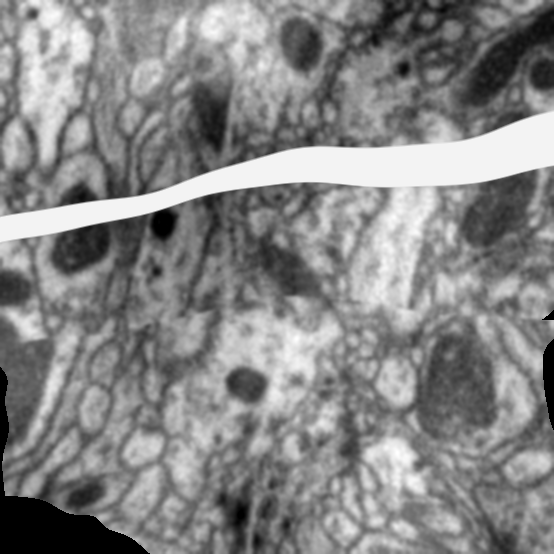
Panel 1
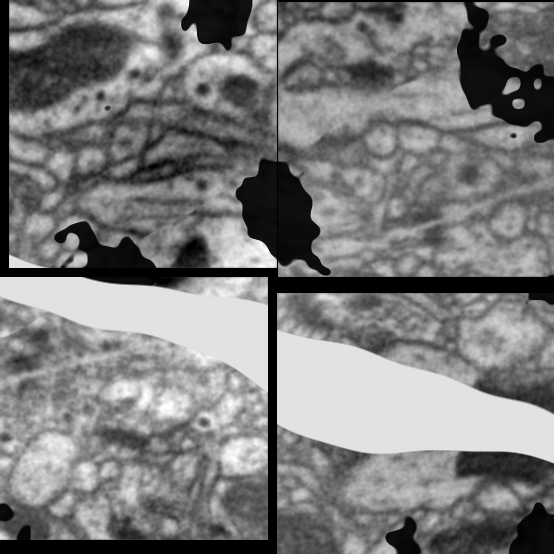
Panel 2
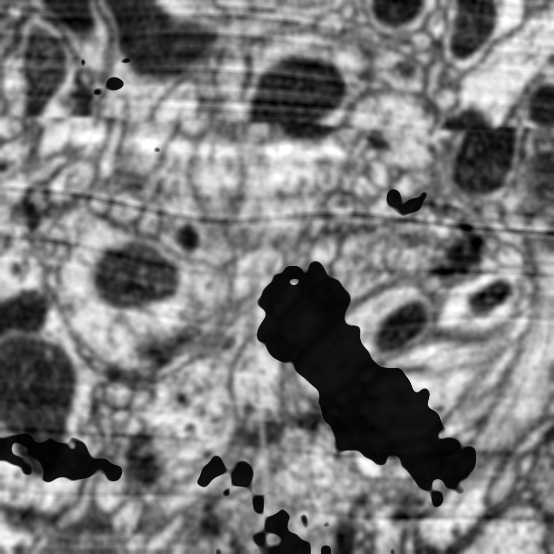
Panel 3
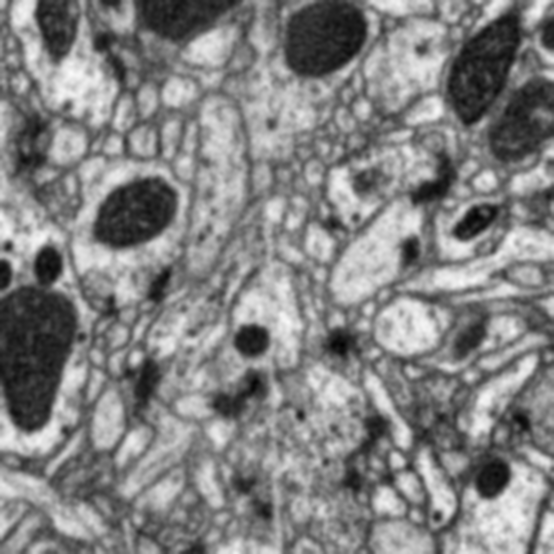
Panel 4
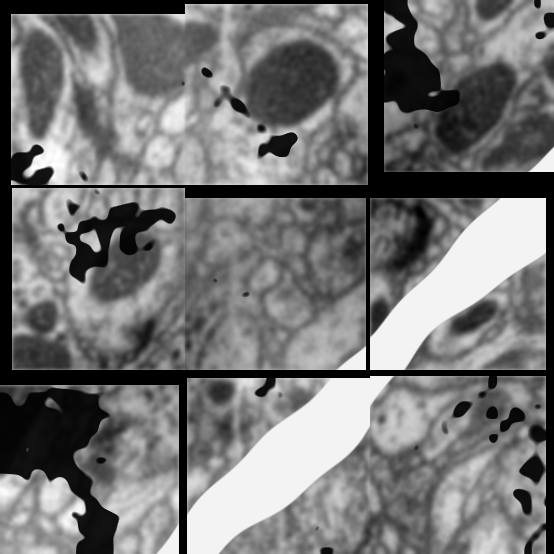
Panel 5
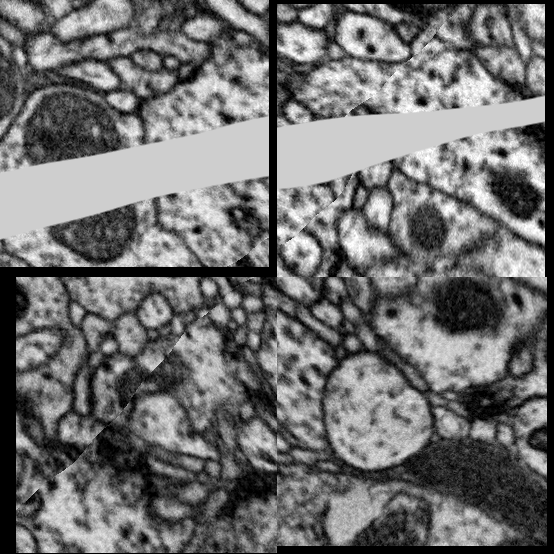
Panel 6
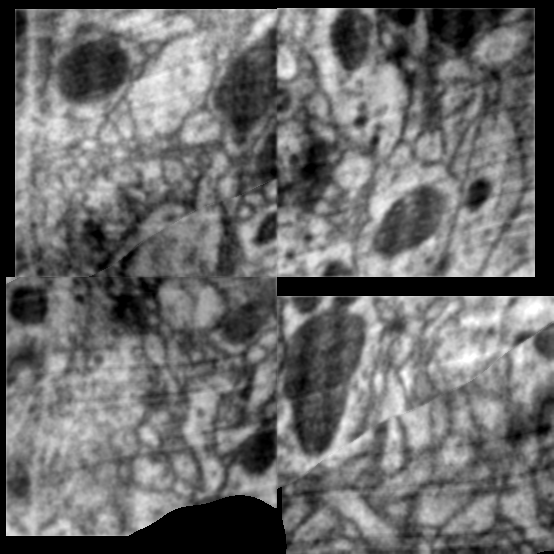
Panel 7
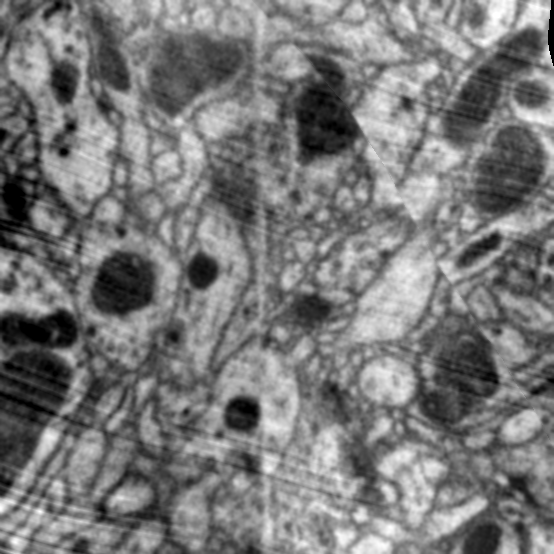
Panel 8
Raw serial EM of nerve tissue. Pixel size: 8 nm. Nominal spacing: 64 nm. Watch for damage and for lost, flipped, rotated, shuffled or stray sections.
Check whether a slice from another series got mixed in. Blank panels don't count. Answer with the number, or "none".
6

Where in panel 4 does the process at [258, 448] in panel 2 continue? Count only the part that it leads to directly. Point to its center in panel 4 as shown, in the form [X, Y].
[410, 326]

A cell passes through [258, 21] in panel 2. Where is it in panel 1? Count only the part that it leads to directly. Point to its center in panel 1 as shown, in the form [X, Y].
[16, 147]

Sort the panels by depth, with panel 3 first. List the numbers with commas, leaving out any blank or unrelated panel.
3, 5, 4, 7, 8, 1, 2

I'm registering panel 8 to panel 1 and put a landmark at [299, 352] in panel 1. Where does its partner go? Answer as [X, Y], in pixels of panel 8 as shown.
[281, 375]

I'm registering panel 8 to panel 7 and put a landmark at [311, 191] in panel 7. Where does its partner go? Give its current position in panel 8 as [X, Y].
[13, 224]

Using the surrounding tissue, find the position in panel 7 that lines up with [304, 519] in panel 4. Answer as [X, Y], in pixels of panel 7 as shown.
[61, 500]

